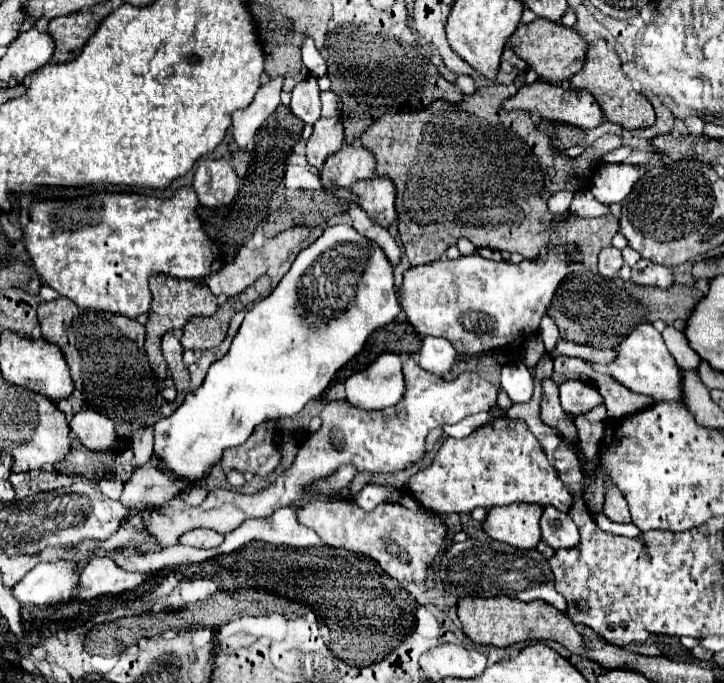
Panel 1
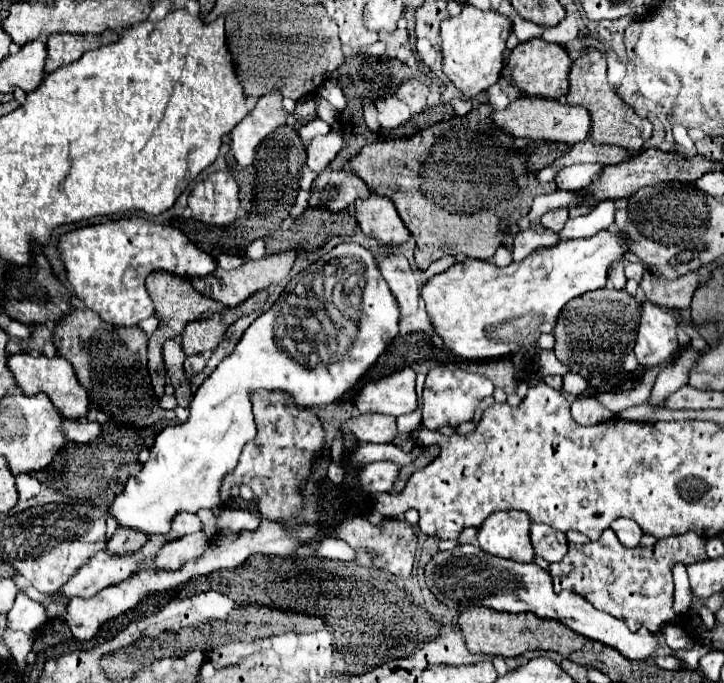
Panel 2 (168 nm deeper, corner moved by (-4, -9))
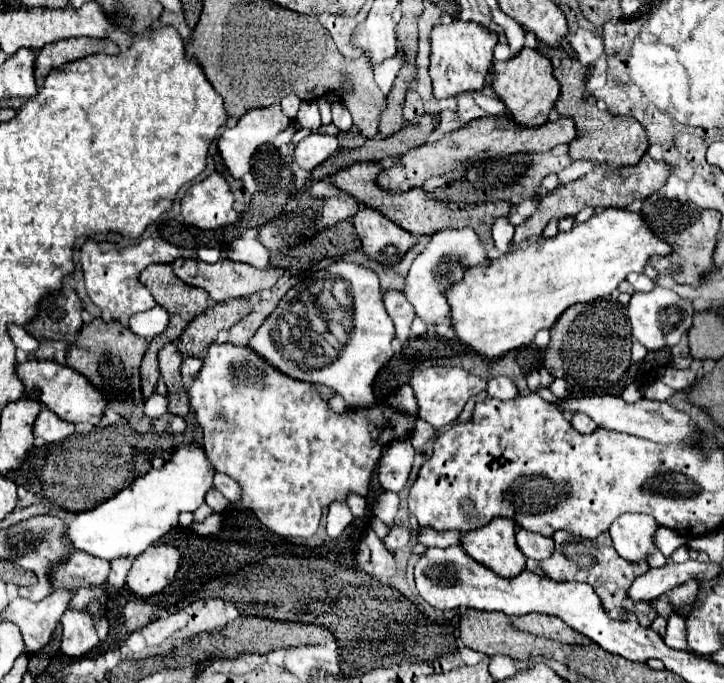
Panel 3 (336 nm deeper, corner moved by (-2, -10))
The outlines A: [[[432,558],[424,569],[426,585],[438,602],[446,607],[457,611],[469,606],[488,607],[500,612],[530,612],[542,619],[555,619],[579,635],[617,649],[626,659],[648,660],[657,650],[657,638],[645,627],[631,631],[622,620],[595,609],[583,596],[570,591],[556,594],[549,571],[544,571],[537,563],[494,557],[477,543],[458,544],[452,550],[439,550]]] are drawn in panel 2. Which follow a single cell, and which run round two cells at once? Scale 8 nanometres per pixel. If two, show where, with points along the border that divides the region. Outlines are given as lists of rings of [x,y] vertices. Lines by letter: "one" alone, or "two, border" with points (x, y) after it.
A: one

